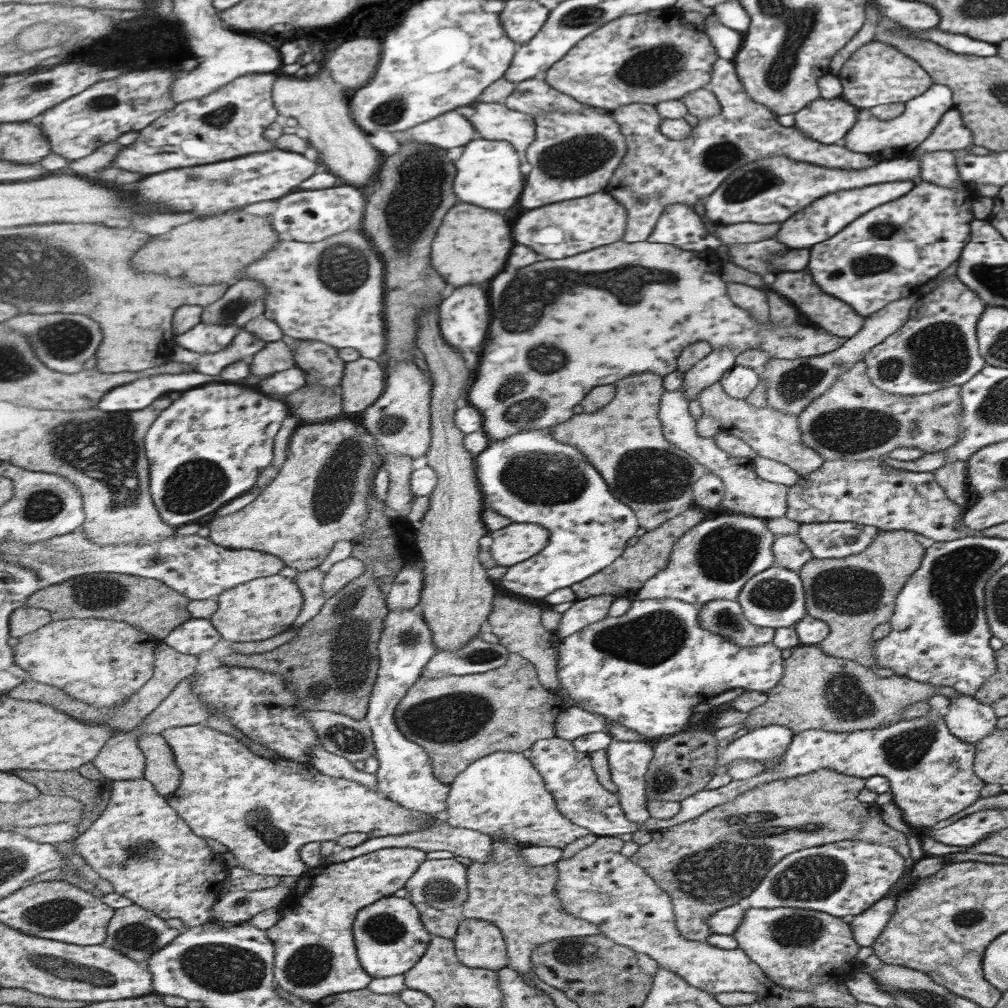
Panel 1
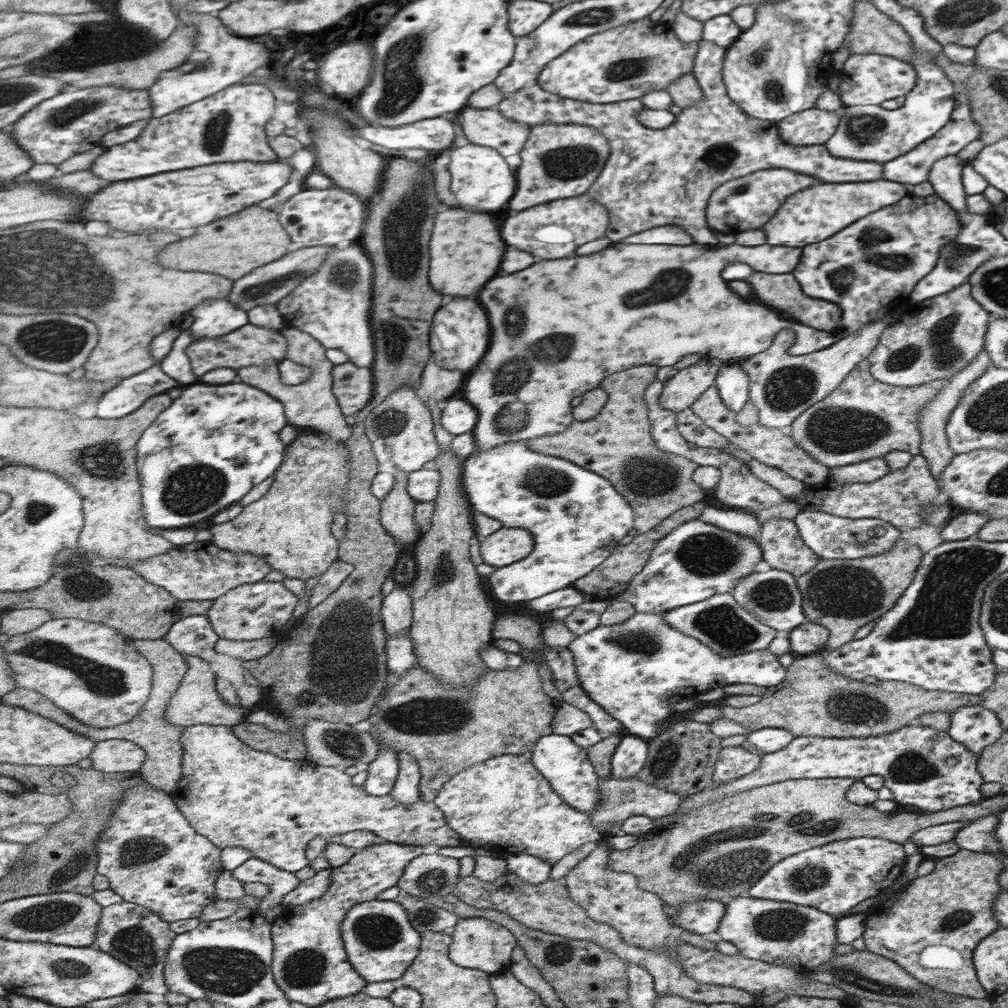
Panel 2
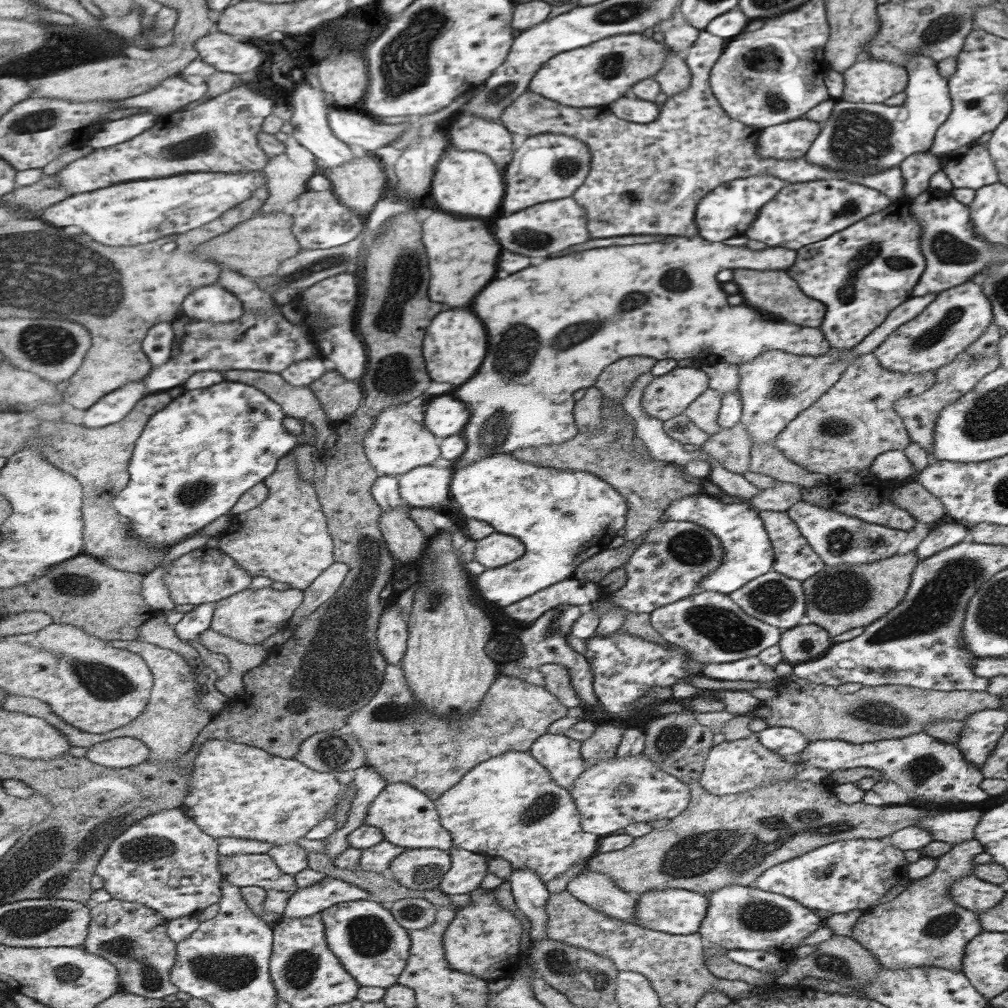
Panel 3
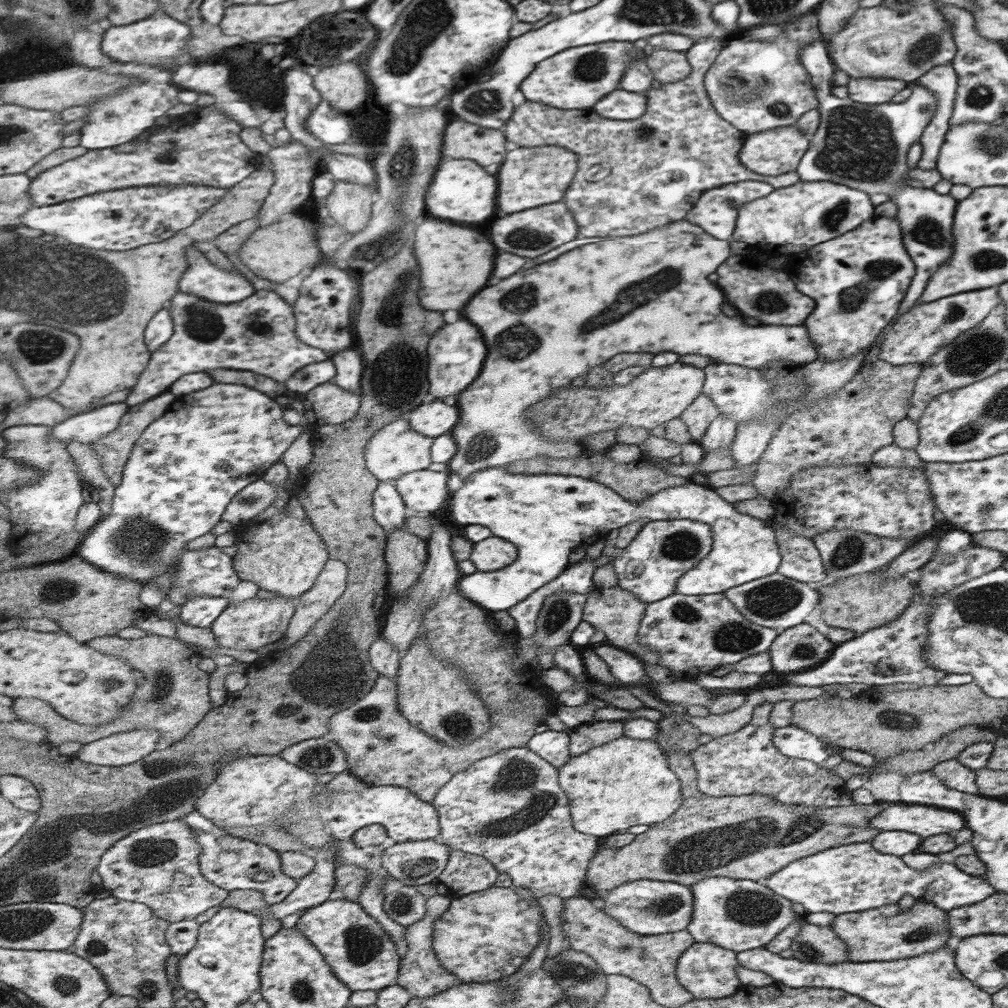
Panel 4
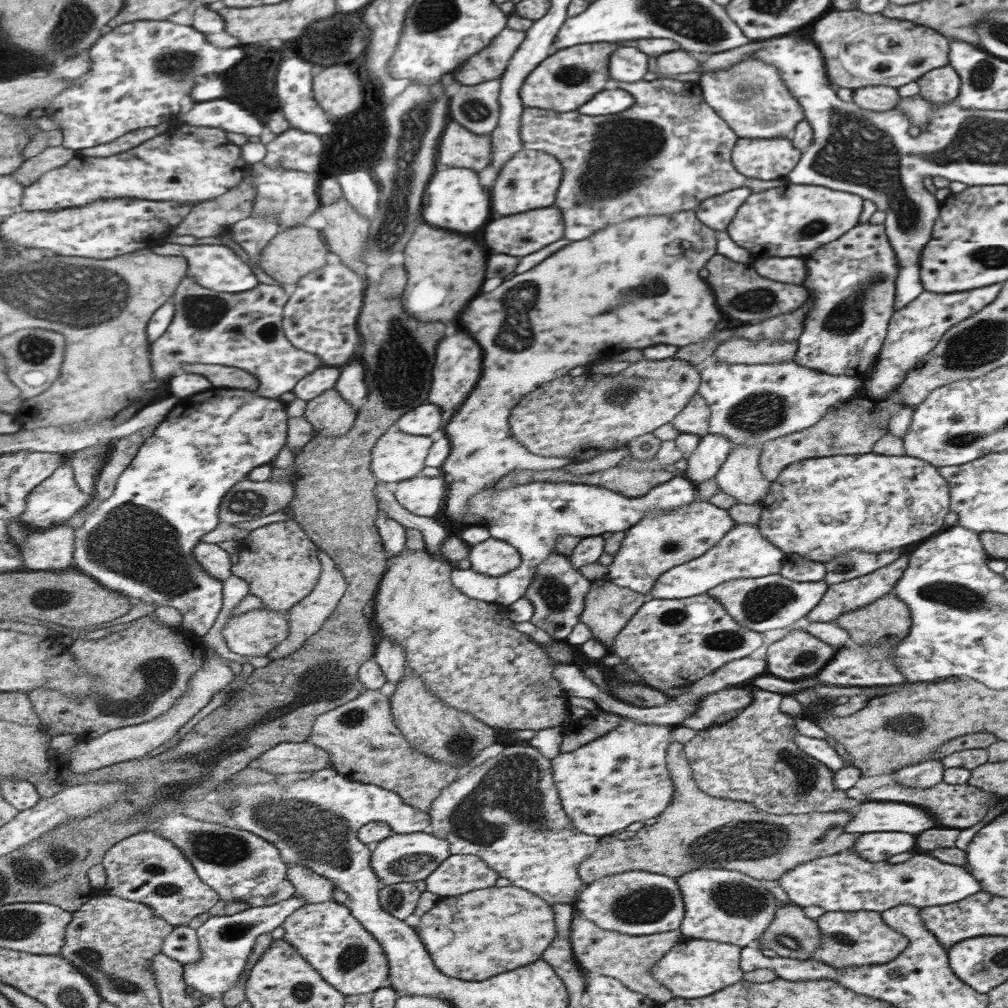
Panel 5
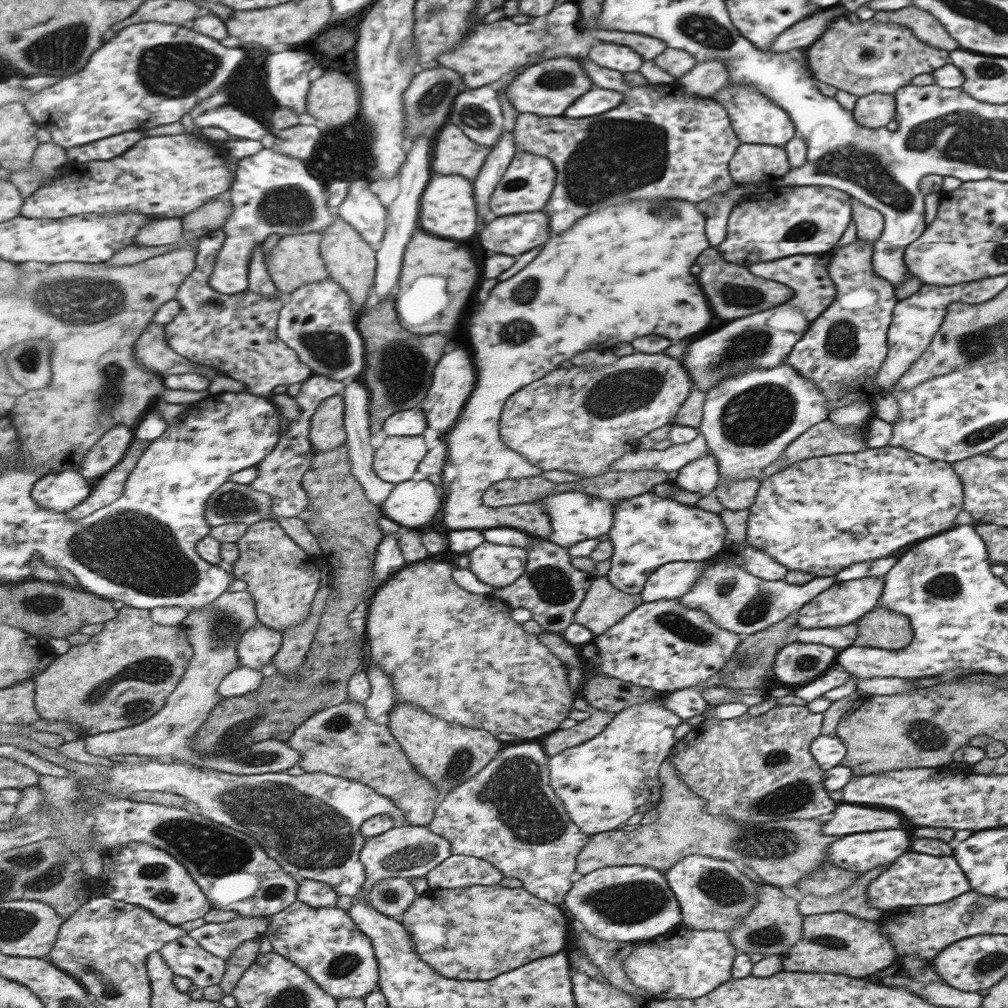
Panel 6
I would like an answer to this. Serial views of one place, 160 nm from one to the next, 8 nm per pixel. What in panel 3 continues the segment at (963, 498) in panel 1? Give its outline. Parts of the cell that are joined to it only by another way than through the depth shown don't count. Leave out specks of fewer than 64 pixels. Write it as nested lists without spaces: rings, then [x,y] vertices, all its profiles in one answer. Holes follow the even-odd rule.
[[[994,322],[983,331],[981,338],[977,342],[967,347],[963,353],[957,355],[957,358],[949,362],[949,365],[941,367],[934,372],[936,380],[925,393],[917,395],[917,397],[905,397],[897,399],[893,403],[893,408],[897,410],[900,417],[903,419],[905,430],[909,434],[911,441],[918,444],[928,455],[932,456],[933,441],[934,441],[934,426],[936,418],[943,407],[961,399],[963,394],[972,390],[980,381],[980,378],[993,372],[999,367],[999,357],[997,357],[997,342],[1003,336],[1003,330],[997,327]]]

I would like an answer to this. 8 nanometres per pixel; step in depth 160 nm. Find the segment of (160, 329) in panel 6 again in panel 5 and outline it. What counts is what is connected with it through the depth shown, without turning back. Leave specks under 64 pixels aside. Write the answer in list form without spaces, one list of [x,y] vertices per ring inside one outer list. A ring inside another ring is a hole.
[[[195,364],[187,366],[185,372],[189,374],[203,374],[219,388],[245,388],[257,390],[260,382],[249,372],[233,366],[217,366],[217,364]]]

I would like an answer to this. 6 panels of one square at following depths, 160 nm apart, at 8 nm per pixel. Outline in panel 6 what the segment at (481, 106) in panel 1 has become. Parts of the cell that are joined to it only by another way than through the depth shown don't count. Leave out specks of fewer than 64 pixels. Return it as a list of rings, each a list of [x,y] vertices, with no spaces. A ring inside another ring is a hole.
[[[447,122],[439,132],[433,170],[441,174],[460,174],[474,182],[491,151],[490,146],[475,142],[459,126]]]

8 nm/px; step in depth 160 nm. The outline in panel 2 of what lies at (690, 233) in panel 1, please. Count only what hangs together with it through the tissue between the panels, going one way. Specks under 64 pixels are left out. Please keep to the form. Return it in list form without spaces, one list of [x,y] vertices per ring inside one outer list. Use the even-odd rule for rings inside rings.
[[[665,225],[637,232],[629,238],[625,238],[625,240],[619,240],[618,243],[687,246],[687,244],[693,244],[694,240],[691,240],[691,238],[692,236],[685,234],[680,226]]]

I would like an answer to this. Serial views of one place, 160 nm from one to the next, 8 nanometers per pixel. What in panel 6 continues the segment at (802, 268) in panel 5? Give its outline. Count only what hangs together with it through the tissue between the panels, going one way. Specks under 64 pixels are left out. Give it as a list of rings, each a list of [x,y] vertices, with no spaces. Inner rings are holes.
[[[830,251],[821,254],[796,254],[793,257],[756,262],[748,266],[748,270],[753,275],[788,286],[793,290],[793,296],[783,304],[771,309],[723,322],[723,326],[719,330],[703,336],[699,340],[693,340],[681,356],[681,366],[685,367],[685,372],[690,376],[690,379],[698,384],[697,392],[707,392],[711,386],[717,386],[716,382],[718,380],[723,380],[725,377],[741,374],[741,372],[747,372],[747,370],[757,370],[757,368],[769,370],[786,362],[784,358],[788,357],[793,346],[804,337],[804,332],[809,328],[809,323],[815,320],[835,300],[836,287],[827,271],[829,257]]]

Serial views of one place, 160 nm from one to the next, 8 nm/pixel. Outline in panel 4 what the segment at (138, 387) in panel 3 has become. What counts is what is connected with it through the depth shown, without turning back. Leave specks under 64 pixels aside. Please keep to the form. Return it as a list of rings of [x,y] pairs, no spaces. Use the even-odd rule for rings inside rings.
[[[120,398],[117,403],[107,404],[107,406],[101,406],[101,408],[97,408],[97,410],[91,410],[91,412],[69,417],[65,422],[52,428],[52,435],[55,435],[67,444],[71,441],[79,441],[88,445],[96,443],[100,438],[119,428],[121,419],[125,417],[125,414],[130,410],[130,407],[125,404],[125,400],[123,400],[123,402],[121,402],[121,400],[123,400],[123,398]]]

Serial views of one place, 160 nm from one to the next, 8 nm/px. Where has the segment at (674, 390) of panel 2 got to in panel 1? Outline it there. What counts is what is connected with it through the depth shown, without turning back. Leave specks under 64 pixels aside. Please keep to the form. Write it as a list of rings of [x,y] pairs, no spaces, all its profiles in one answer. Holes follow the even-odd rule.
[[[731,348],[712,350],[702,360],[699,360],[689,371],[682,374],[682,387],[679,391],[685,395],[685,400],[696,400],[697,394],[706,386],[722,380],[724,374],[735,365],[737,355]]]

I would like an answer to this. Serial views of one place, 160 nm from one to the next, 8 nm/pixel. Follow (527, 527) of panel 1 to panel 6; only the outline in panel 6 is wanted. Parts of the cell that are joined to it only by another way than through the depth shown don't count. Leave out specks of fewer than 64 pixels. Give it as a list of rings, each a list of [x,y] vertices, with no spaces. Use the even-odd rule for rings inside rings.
[[[486,540],[468,553],[470,569],[497,588],[512,585],[528,568],[528,550]]]

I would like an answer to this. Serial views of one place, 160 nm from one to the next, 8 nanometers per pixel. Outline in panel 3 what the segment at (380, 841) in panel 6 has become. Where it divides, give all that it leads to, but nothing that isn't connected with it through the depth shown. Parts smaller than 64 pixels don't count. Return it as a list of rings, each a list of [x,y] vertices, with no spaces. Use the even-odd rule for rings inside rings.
[[[409,849],[392,862],[390,870],[393,878],[405,887],[412,887],[422,893],[426,890],[442,890],[441,883],[451,870],[451,856],[447,851],[438,849]]]

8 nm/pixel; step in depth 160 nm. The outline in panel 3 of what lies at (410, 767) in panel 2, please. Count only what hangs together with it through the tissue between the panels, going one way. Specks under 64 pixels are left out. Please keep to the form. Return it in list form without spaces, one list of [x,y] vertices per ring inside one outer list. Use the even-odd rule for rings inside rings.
[[[408,782],[389,783],[369,807],[365,825],[381,828],[386,841],[409,849],[453,849],[453,838],[441,823],[436,803],[424,791]]]

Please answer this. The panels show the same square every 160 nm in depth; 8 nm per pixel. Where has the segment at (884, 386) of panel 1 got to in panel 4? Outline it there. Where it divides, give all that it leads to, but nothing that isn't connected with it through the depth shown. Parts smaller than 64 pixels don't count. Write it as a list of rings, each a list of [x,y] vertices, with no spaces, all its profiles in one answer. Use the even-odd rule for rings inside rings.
[[[989,287],[915,304],[899,316],[887,331],[885,339],[879,346],[878,359],[892,366],[926,364],[941,347],[947,345],[953,338],[957,339],[961,332],[978,327],[1000,303],[996,287]]]

